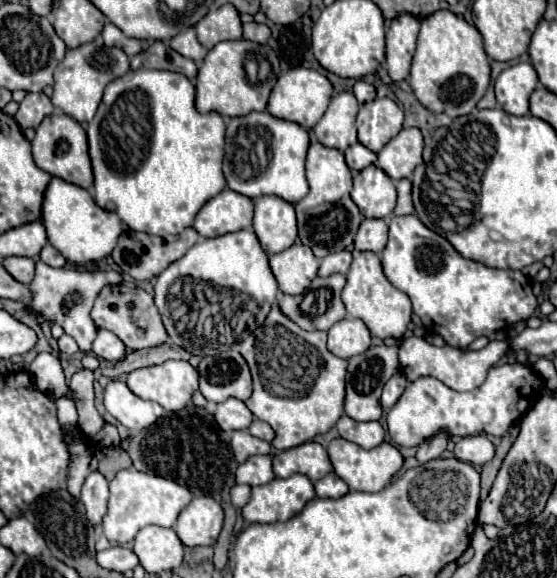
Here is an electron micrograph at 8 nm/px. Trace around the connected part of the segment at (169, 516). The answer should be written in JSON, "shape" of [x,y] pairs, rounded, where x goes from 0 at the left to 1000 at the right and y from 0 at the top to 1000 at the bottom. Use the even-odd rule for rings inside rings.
{"shape":[[[239,810],[210,817],[210,824],[196,834],[199,862],[196,862],[196,886],[181,907],[185,924],[210,941],[228,941],[242,931],[242,924],[268,910],[296,910],[311,913],[325,882],[346,865],[346,855],[338,844],[321,841],[311,830],[296,830],[289,824],[264,824],[260,817],[246,817]]]}

